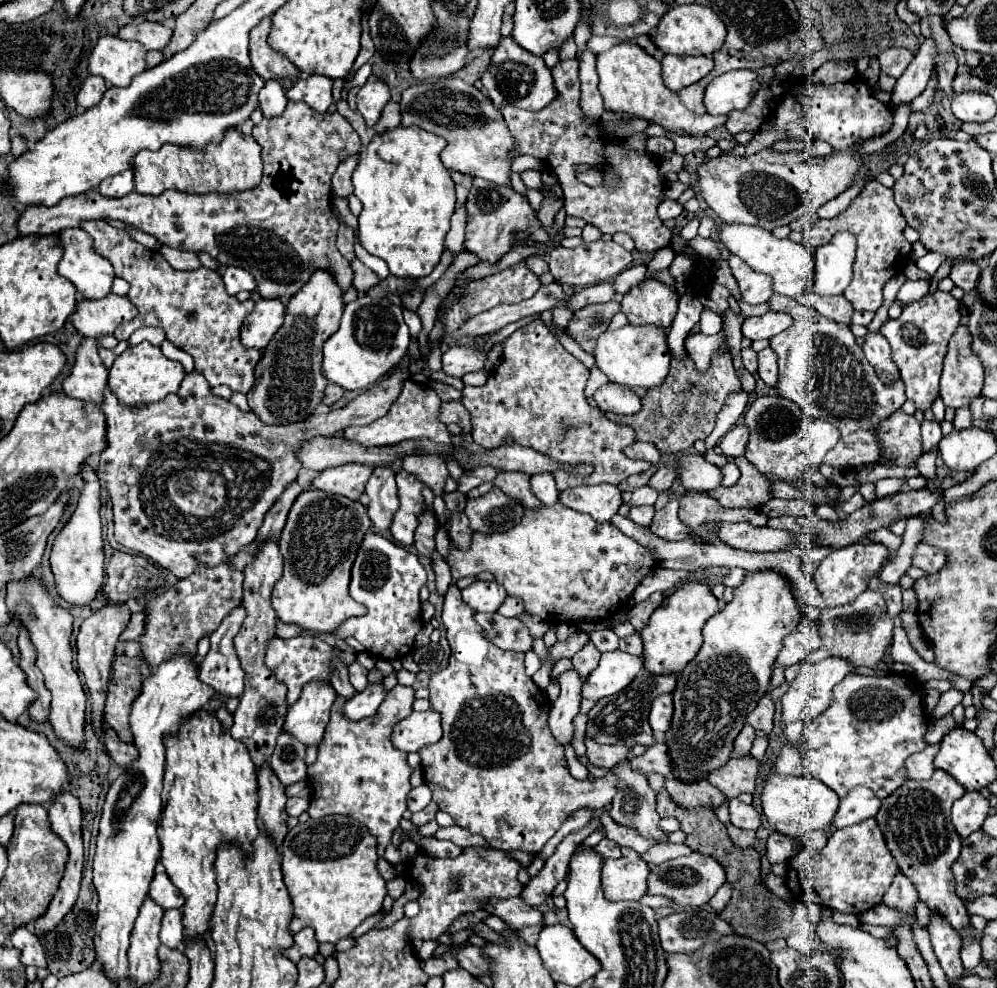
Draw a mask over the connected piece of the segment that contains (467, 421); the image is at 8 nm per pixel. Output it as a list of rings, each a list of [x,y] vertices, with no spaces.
[[[441,402],[439,420],[443,424],[451,424],[451,422],[459,424],[465,434],[471,430],[471,416],[467,414],[467,408],[461,402]]]

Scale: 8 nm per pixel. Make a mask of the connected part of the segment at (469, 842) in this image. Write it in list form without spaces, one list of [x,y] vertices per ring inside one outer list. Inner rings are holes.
[[[447,826],[447,828],[439,828],[435,832],[435,838],[437,840],[451,840],[457,846],[461,848],[469,848],[469,846],[479,846],[479,848],[491,848],[487,844],[487,840],[481,835],[471,834],[467,829],[461,828],[461,826]]]

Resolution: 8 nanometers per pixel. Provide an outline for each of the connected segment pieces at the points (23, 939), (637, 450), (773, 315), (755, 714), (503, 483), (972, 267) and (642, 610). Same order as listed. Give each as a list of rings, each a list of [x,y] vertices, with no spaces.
[[[25,926],[17,928],[11,936],[11,946],[15,946],[17,950],[21,950],[21,962],[25,966],[47,966],[47,958],[45,958],[45,950],[39,942],[39,938],[29,932]]]
[[[635,442],[633,446],[627,446],[623,452],[625,452],[627,458],[649,460],[651,464],[657,464],[657,460],[661,458],[661,456],[659,456],[659,450],[651,450],[651,446],[647,446],[645,442]]]
[[[767,312],[763,316],[751,316],[745,318],[741,330],[743,336],[747,336],[749,340],[761,340],[761,338],[773,338],[775,334],[787,330],[791,326],[791,316],[787,316],[785,312]]]
[[[765,694],[765,696],[759,700],[757,708],[747,716],[747,722],[749,722],[755,730],[763,730],[765,734],[771,734],[771,730],[773,730],[773,714],[775,714],[775,704],[773,704],[773,700]]]
[[[499,470],[495,480],[493,480],[493,484],[497,488],[501,488],[507,496],[519,498],[519,502],[523,502],[527,508],[539,508],[541,502],[531,492],[529,478],[531,476],[523,474],[523,472],[505,472],[505,470]]]
[[[959,262],[953,266],[949,278],[963,292],[971,292],[971,290],[975,290],[975,286],[979,282],[979,274],[981,274],[981,268],[975,262]]]
[[[655,592],[655,594],[651,594],[647,600],[635,604],[635,606],[629,610],[629,614],[627,614],[629,624],[631,624],[637,632],[641,632],[641,630],[647,626],[647,622],[649,622],[649,618],[651,618],[651,614],[655,612],[655,608],[663,602],[663,598],[665,598],[663,592]]]

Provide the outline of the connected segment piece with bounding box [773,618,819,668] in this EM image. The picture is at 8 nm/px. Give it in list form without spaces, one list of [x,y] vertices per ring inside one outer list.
[[[803,618],[795,632],[783,638],[783,648],[775,660],[773,668],[789,668],[797,662],[803,662],[813,650],[819,648],[819,628],[817,622]]]

